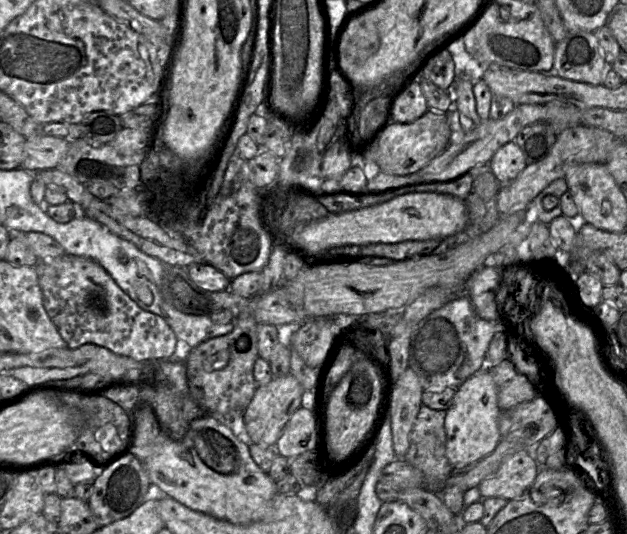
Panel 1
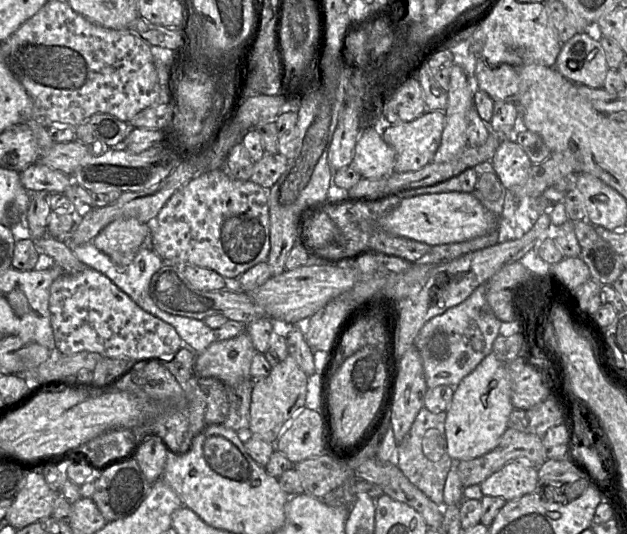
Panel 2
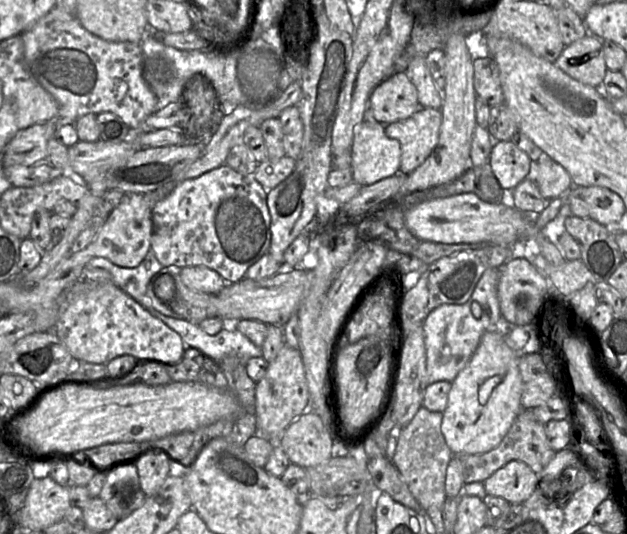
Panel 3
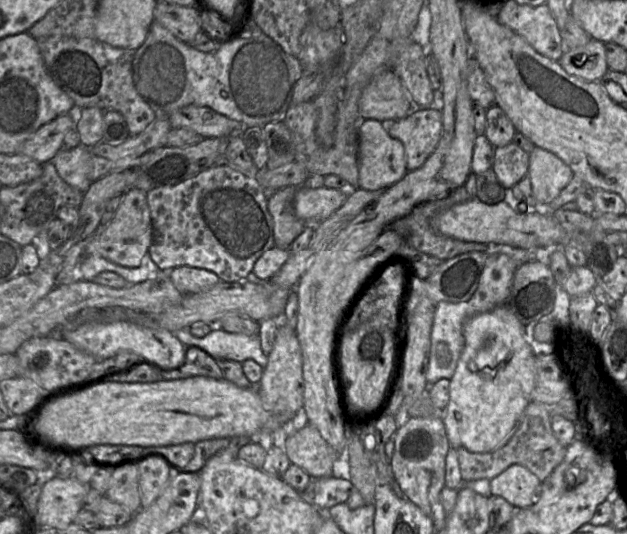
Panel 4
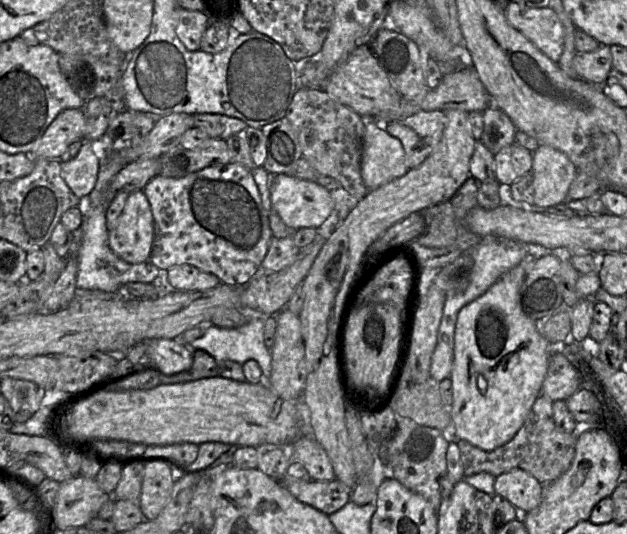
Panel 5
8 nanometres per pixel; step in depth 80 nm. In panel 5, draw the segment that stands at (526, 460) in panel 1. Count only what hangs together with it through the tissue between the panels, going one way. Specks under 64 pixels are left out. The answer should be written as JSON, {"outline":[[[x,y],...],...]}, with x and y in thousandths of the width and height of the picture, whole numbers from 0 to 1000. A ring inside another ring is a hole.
{"outline":[[[820,876],[789,895],[789,925],[810,936],[829,961],[842,961],[861,944],[866,906],[839,882]]]}

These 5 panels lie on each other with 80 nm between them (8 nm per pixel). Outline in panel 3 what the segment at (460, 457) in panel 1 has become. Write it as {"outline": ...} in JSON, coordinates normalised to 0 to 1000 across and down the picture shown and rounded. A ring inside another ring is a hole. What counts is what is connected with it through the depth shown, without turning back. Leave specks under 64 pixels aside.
{"outline":[[[797,620],[774,622],[745,684],[719,715],[715,753],[705,772],[703,805],[722,850],[772,850],[791,839],[833,770],[833,712],[826,689],[826,669],[805,640]]]}

